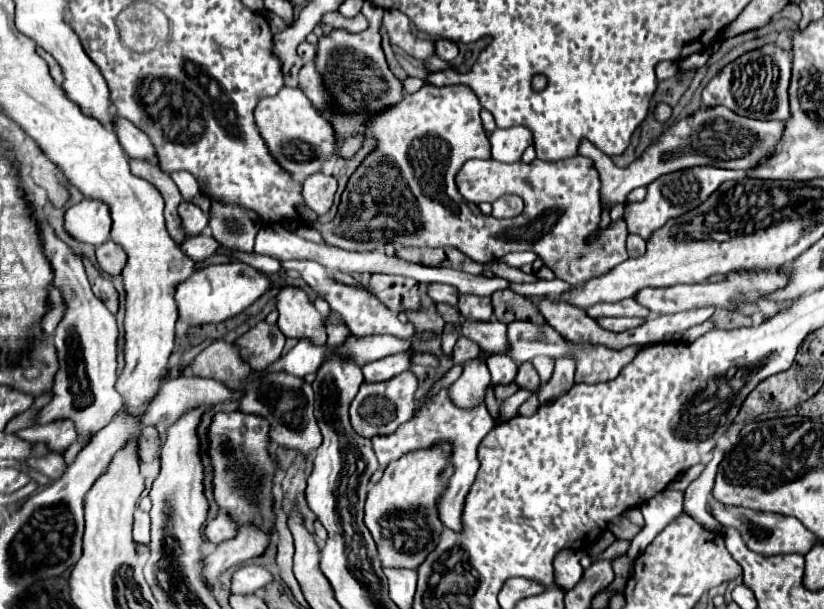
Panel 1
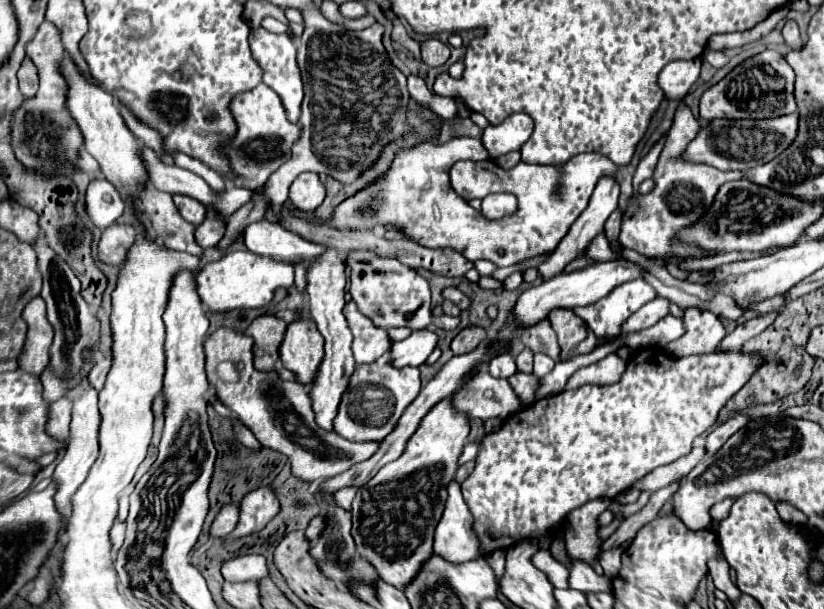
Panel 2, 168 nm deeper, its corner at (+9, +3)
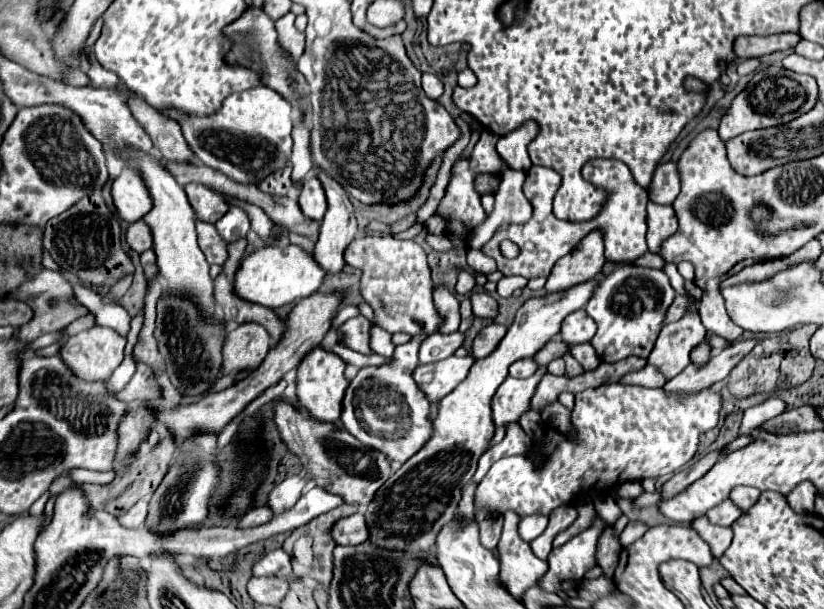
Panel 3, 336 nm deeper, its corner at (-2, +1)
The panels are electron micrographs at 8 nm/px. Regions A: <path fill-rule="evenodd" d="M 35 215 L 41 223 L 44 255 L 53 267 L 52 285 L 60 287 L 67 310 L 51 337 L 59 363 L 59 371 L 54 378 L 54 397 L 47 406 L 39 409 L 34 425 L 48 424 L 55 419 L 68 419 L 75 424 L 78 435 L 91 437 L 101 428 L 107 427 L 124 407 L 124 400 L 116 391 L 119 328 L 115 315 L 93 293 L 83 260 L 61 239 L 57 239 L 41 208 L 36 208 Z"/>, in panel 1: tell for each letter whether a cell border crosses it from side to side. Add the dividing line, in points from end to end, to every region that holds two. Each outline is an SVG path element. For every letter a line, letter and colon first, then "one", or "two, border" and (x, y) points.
A: one

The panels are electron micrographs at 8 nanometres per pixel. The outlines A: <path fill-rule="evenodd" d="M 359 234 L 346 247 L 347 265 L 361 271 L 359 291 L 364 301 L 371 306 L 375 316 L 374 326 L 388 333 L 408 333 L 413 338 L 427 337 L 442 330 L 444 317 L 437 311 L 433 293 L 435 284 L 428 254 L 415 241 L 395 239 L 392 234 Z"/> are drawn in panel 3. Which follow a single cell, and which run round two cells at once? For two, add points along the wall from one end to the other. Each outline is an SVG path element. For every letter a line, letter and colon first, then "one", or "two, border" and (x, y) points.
A: one

